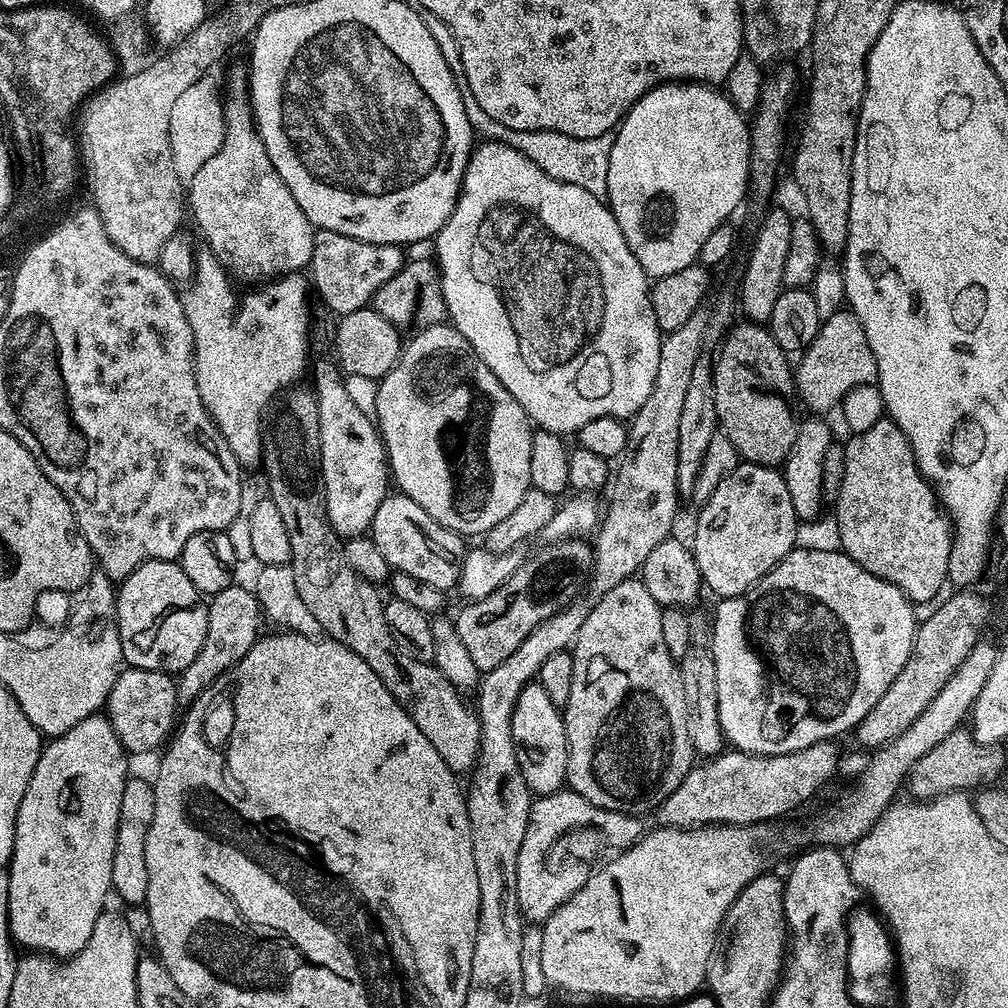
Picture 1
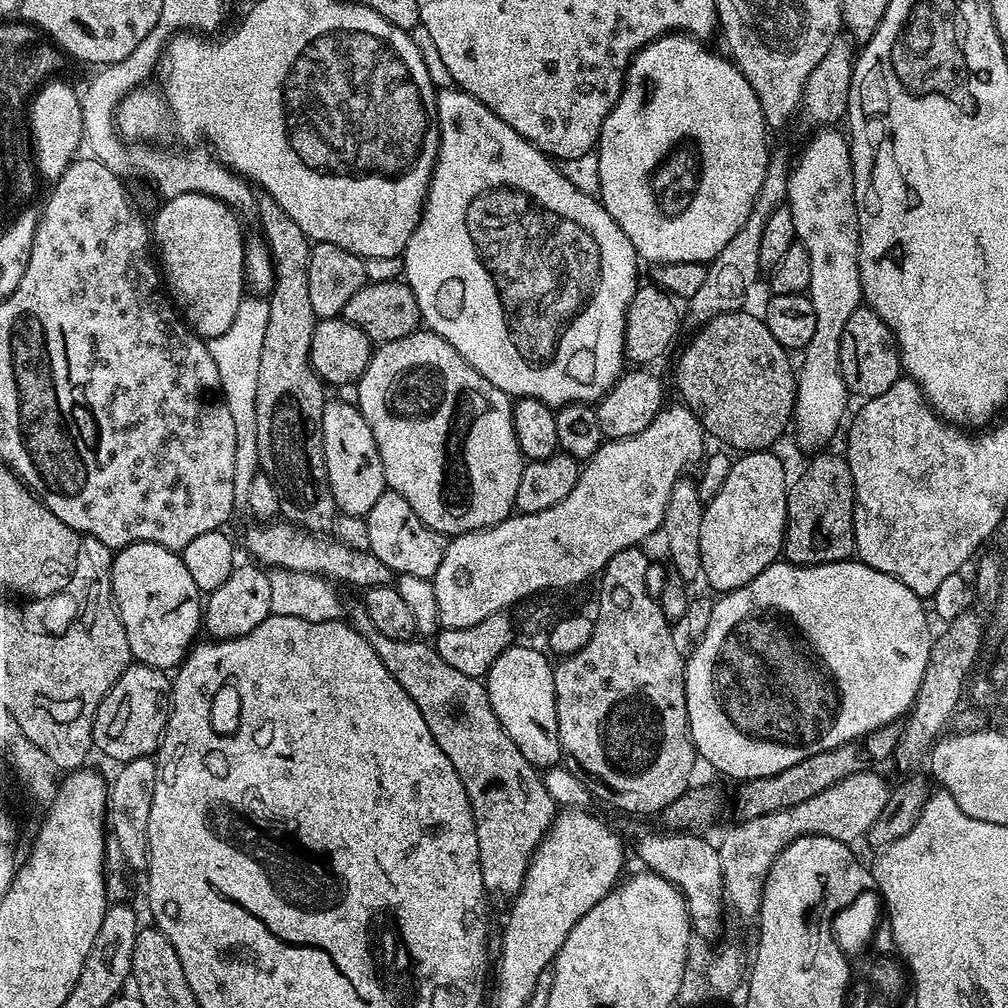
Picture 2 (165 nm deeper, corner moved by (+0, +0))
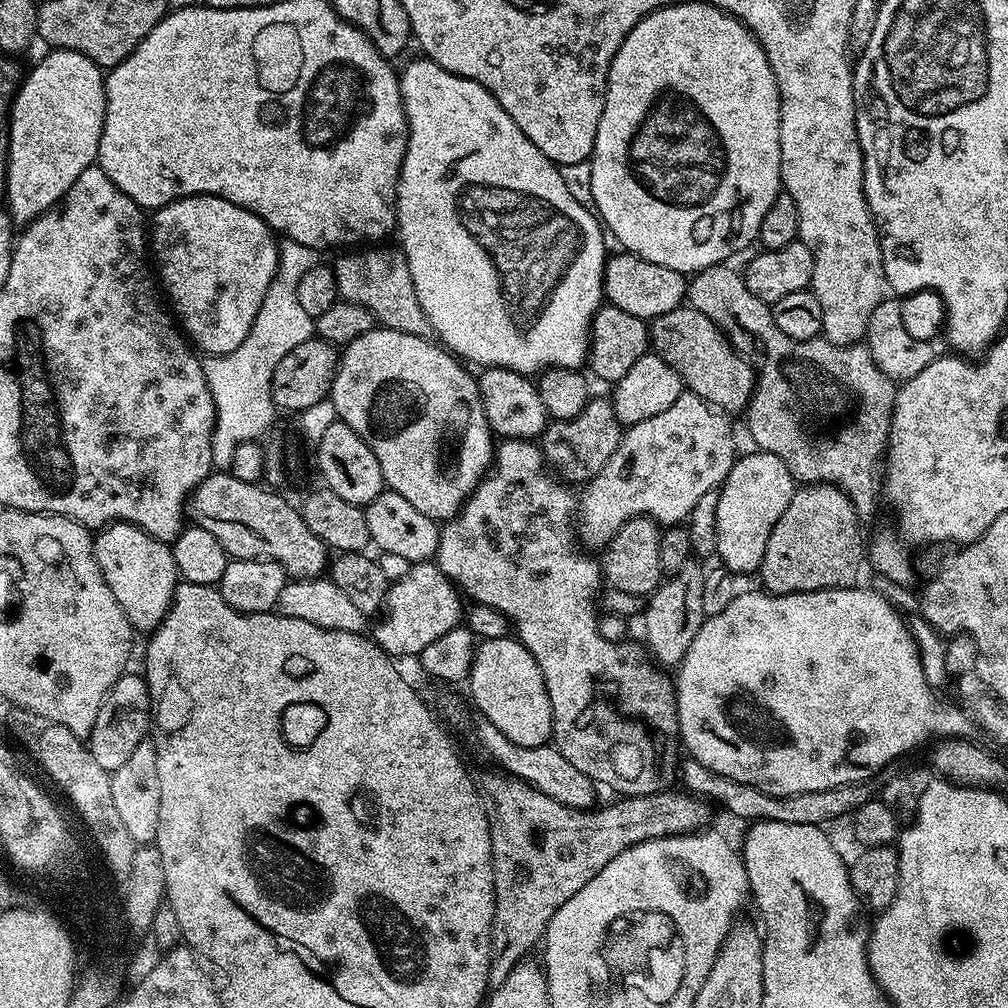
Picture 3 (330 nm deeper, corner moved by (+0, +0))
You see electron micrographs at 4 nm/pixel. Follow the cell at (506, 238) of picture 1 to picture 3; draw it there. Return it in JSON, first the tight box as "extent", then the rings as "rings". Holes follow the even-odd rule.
{"extent":[396,59,606,374],"rings":[[[419,59],[410,61],[404,72],[402,68],[399,73],[400,97],[404,100],[404,117],[408,120],[408,141],[400,166],[400,177],[396,182],[396,228],[398,236],[400,232],[398,244],[408,259],[410,278],[418,294],[418,306],[422,306],[426,314],[429,329],[443,347],[469,365],[505,368],[525,374],[539,374],[553,366],[579,369],[588,359],[592,319],[605,299],[606,249],[601,221],[594,215],[593,209],[582,206],[582,202],[576,201],[574,194],[566,190],[566,182],[562,182],[557,164],[546,158],[546,154],[542,154],[542,150],[538,150],[538,146],[534,146],[534,142],[530,142],[530,138],[518,130],[518,122],[514,122],[514,118],[510,118],[510,114],[498,106],[485,88],[470,78],[450,74],[430,59]]]}

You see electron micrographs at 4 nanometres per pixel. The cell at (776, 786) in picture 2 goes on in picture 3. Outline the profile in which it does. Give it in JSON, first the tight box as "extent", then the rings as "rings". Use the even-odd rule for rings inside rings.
{"extent":[478,770,709,989],"rings":[[[500,770],[491,771],[478,780],[490,826],[496,895],[488,959],[489,989],[506,982],[506,974],[531,953],[528,951],[535,944],[537,947],[541,943],[558,906],[578,894],[610,858],[618,858],[622,850],[644,840],[687,835],[707,825],[709,801],[691,792],[661,790],[645,796],[624,796],[605,808],[585,810],[562,806],[562,802],[554,802],[554,798],[524,780]]]}

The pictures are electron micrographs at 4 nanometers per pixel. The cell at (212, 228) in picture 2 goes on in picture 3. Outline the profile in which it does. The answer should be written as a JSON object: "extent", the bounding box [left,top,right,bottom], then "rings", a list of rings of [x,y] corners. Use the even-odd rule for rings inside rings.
{"extent":[150,196,278,356],"rings":[[[183,196],[151,213],[150,248],[162,284],[164,279],[171,311],[187,339],[210,356],[228,354],[242,346],[278,266],[278,240],[268,223],[221,196]]]}

